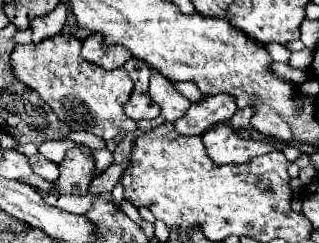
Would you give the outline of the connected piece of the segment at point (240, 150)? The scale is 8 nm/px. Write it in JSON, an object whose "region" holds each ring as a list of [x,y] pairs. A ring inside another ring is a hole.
{"region":[[[225,123],[215,125],[209,131],[205,131],[203,133],[203,143],[205,143],[209,159],[215,165],[245,163],[249,157],[279,149],[277,145],[271,145],[271,143],[265,143],[265,141],[243,139]]]}

